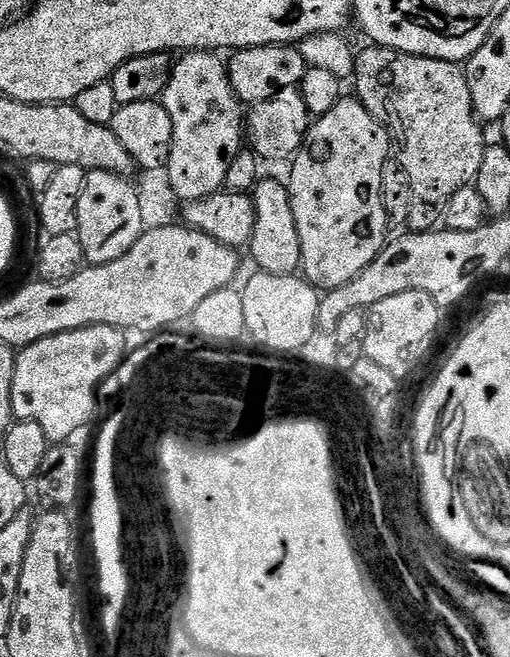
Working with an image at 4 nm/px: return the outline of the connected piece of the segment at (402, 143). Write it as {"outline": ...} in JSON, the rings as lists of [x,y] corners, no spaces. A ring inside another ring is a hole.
{"outline":[[[367,47],[359,49],[356,58],[355,95],[374,118],[386,122],[395,155],[410,178],[416,204],[410,206],[407,227],[413,232],[431,232],[438,224],[438,210],[458,190],[469,187],[482,166],[486,140],[472,108],[468,79],[464,68],[450,60]]]}

